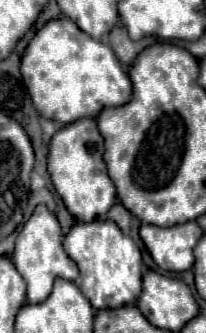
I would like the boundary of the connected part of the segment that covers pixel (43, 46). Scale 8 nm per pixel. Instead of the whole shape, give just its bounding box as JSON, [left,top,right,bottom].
[20,18,130,124]

